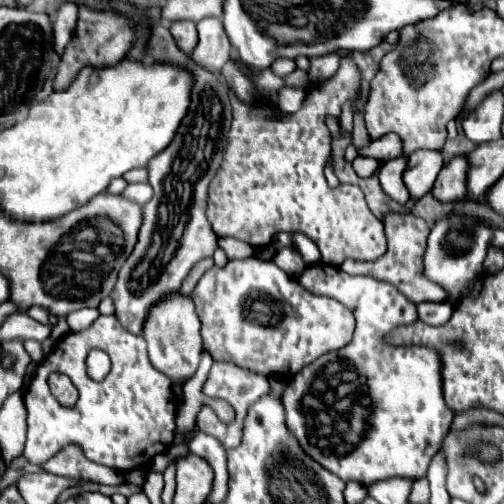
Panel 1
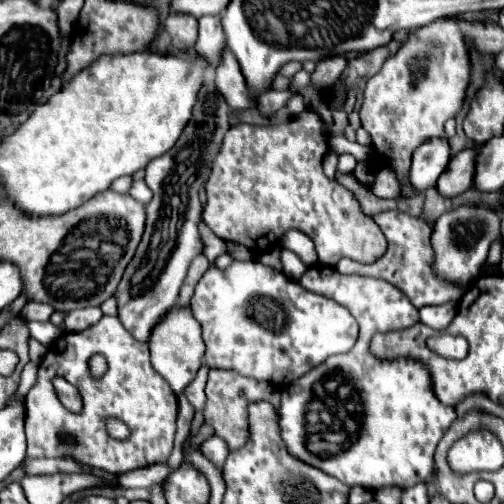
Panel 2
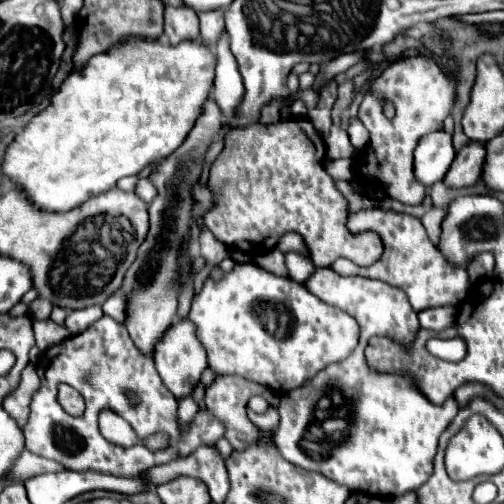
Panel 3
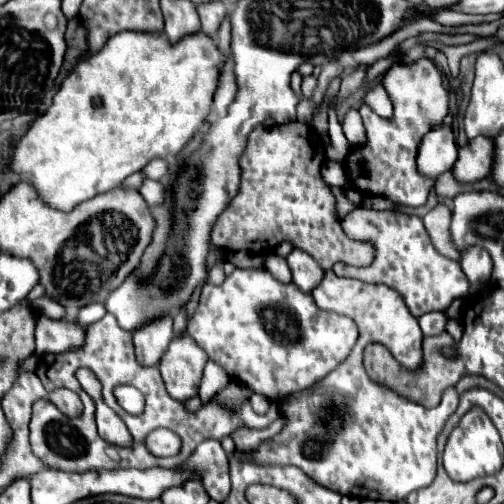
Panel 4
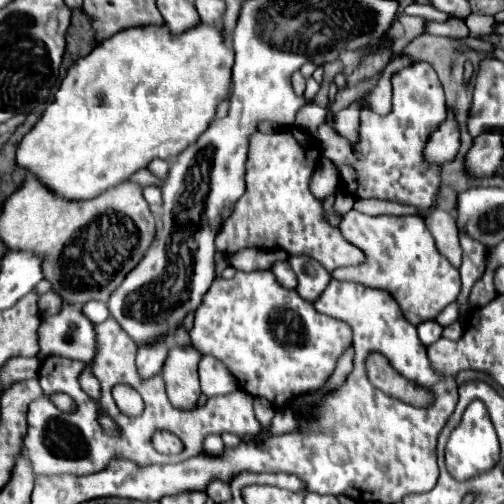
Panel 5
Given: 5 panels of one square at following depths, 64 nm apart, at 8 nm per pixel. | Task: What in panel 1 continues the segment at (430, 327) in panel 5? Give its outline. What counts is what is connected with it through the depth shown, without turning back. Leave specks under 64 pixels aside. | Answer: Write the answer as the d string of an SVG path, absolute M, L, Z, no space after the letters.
M422 302L416 308L418 308L418 318L432 326L444 324L452 316L452 310L454 310L454 306L448 302Z

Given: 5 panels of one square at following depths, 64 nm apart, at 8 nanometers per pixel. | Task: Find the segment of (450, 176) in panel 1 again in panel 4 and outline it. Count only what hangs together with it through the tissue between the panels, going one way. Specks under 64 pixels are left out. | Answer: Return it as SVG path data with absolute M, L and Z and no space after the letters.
M478 136L470 140L464 148L458 150L458 160L452 168L454 180L462 184L472 184L486 178L490 174L492 156L494 156L494 146L490 138Z

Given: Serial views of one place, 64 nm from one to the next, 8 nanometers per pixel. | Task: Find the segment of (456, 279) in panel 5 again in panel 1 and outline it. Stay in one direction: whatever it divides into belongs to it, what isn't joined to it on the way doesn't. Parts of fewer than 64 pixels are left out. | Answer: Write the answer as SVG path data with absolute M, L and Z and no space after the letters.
M406 212L406 214L386 214L384 216L384 228L386 228L386 238L388 238L388 250L384 256L380 256L378 260L372 262L354 262L354 260L346 260L340 270L344 270L346 274L354 274L354 276L372 276L376 280L388 282L392 286L396 286L410 302L418 304L418 302L442 302L446 300L446 292L424 278L422 274L422 256L424 256L424 248L426 248L426 236L430 234L428 224Z

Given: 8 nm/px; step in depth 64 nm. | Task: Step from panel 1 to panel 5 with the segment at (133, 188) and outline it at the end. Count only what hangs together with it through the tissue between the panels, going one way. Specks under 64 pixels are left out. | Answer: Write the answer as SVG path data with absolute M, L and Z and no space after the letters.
M146 186L144 198L150 206L162 206L162 190L158 186Z

